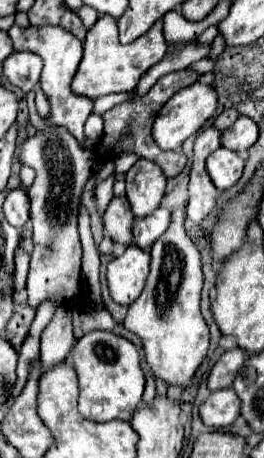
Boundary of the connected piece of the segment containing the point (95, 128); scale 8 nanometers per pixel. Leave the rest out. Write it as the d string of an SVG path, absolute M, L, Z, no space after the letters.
M94 113L90 114L84 126L85 136L90 139L100 138L103 134L103 119Z

